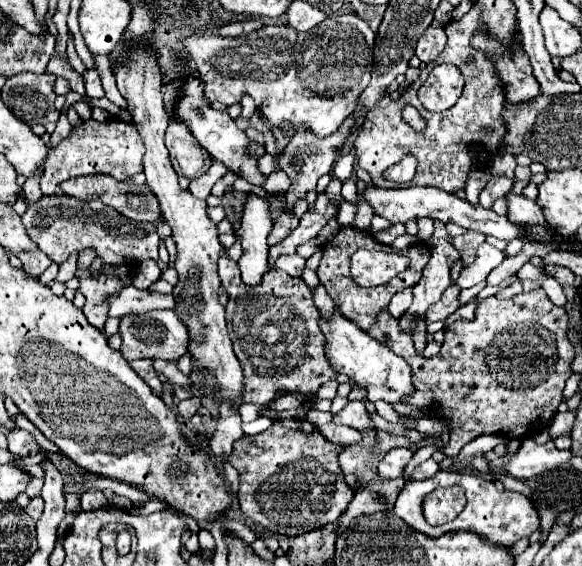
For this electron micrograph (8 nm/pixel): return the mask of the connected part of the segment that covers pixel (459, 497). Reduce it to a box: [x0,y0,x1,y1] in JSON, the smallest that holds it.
[423,487,465,525]

